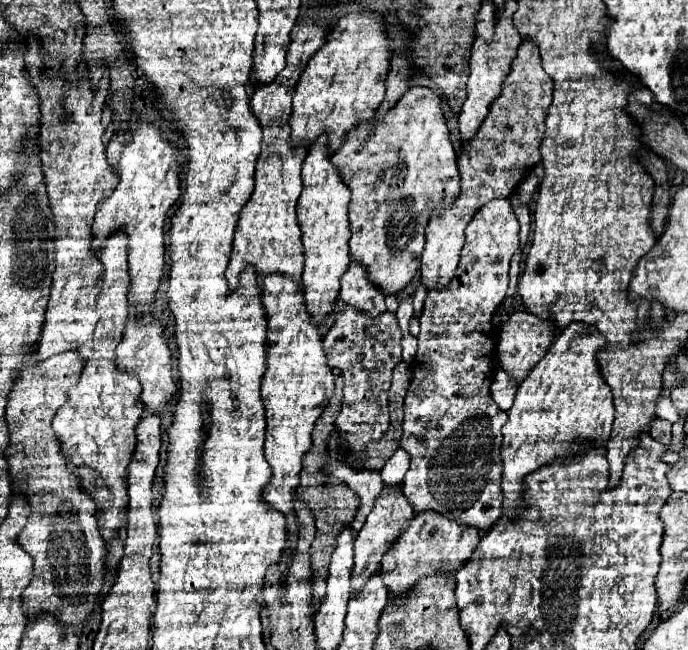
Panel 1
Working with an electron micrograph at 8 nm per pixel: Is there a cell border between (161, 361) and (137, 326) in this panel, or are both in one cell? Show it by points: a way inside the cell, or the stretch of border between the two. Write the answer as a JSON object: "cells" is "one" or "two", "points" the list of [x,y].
{"cells":"one","points":[[162,352]]}

